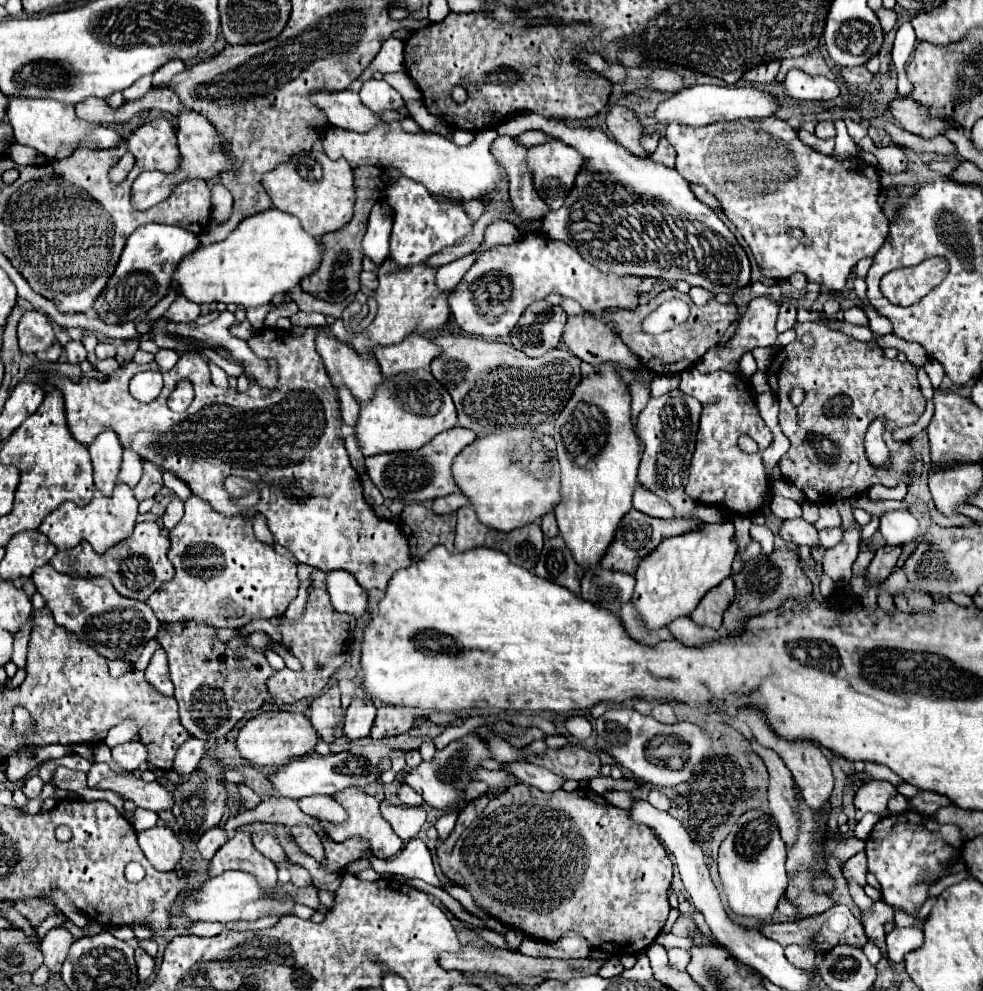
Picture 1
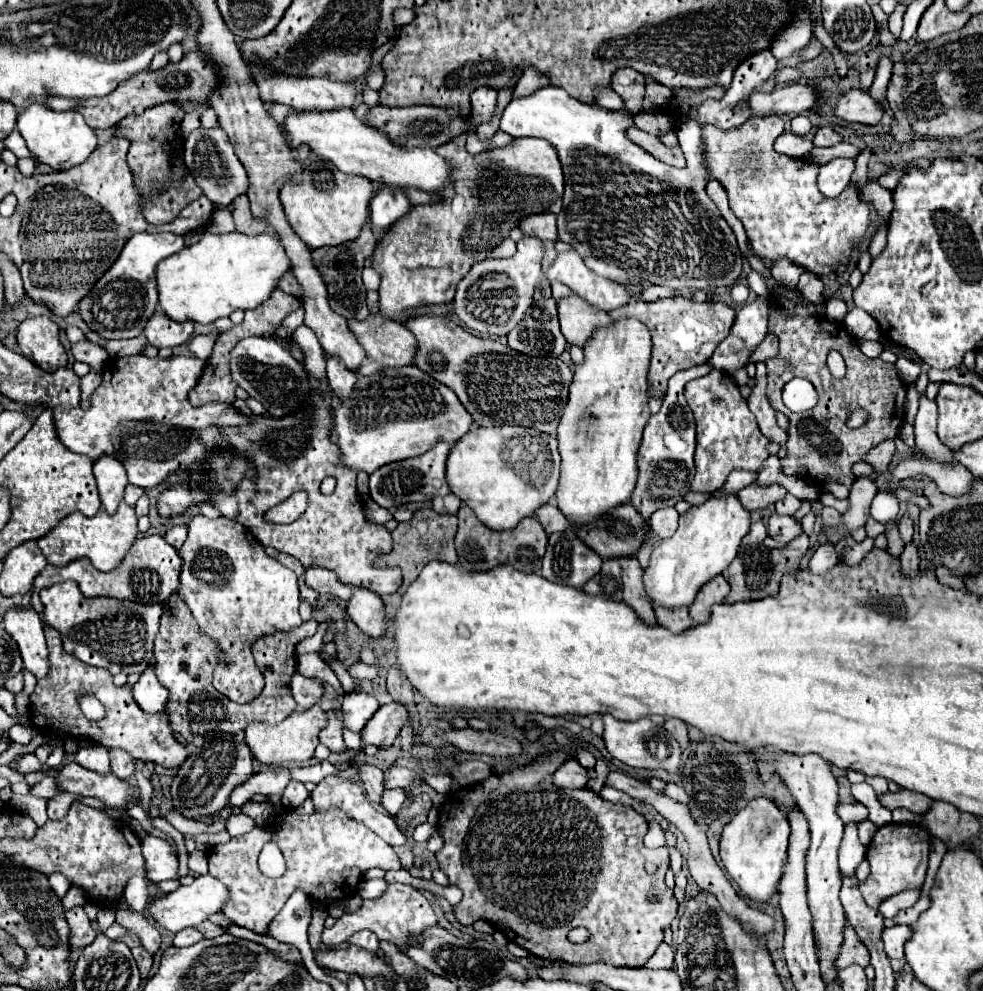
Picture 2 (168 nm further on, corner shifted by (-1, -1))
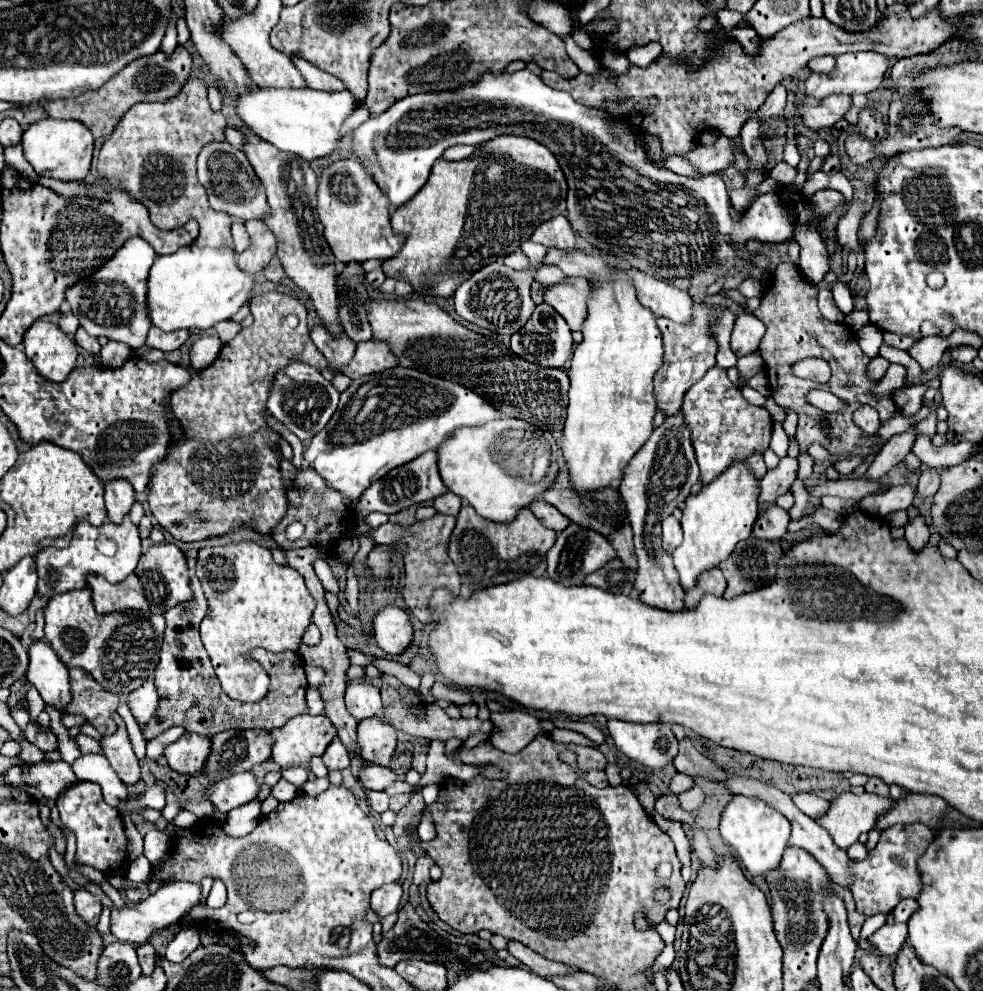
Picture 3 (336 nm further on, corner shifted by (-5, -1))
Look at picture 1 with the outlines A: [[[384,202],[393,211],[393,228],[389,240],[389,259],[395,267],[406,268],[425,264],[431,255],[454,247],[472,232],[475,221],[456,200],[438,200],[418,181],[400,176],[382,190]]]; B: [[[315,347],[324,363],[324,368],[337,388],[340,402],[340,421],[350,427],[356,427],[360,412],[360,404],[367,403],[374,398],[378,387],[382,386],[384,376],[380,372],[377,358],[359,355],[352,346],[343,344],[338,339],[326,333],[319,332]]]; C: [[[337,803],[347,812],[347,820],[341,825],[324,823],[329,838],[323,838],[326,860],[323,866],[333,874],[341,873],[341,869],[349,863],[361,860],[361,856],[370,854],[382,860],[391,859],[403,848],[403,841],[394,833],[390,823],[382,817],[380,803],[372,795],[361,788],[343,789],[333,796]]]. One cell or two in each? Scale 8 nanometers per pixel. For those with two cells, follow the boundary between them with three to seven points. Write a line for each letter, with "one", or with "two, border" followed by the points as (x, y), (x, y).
A: one
B: two, border (337, 388), (345, 387), (359, 404)
C: two, border (329, 838), (337, 842), (354, 837), (363, 839), (368, 845), (370, 853)

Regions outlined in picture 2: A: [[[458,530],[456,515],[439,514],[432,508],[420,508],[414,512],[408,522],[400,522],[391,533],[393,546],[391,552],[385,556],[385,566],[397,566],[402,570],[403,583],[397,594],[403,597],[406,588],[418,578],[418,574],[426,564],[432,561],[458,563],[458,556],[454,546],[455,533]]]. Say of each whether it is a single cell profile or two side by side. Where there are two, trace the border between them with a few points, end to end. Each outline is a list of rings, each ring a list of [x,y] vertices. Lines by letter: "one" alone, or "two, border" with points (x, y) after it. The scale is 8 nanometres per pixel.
A: one

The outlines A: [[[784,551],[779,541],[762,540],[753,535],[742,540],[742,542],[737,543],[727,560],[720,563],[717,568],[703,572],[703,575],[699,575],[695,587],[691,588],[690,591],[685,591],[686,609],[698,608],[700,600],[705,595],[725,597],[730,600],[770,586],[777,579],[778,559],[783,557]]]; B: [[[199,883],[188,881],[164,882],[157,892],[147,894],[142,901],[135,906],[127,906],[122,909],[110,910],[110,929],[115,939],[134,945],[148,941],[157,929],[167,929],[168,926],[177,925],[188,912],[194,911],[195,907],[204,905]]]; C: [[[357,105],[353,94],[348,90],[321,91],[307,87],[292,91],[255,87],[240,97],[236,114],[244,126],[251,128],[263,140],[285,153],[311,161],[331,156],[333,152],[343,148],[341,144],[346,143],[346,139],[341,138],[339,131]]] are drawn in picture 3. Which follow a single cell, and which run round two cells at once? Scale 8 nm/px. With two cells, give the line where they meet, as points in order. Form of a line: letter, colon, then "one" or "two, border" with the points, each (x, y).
A: two, border (718, 566), (726, 579), (723, 596)
B: one
C: one

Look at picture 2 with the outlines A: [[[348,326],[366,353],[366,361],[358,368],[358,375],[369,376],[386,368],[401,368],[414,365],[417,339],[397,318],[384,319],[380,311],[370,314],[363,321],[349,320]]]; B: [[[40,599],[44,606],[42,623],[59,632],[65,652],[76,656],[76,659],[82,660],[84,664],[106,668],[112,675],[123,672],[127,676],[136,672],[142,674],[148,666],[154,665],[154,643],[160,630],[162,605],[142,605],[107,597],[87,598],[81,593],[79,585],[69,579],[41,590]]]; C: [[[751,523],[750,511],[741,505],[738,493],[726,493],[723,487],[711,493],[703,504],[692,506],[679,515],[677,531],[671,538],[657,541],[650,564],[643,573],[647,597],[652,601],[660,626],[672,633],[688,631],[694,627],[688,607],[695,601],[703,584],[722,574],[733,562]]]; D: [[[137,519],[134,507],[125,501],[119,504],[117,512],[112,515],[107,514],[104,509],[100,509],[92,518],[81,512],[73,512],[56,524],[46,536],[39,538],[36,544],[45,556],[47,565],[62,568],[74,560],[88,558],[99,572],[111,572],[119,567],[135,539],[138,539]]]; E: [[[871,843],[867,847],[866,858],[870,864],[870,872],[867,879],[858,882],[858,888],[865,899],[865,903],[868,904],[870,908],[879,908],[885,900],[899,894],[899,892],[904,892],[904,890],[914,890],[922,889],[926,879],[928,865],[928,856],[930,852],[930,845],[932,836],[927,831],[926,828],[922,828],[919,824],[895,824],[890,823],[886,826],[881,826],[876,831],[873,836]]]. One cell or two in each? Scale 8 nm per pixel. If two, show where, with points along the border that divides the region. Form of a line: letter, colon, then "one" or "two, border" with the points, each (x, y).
A: one
B: one
C: two, border (652, 603), (664, 607), (687, 607)
D: one
E: one

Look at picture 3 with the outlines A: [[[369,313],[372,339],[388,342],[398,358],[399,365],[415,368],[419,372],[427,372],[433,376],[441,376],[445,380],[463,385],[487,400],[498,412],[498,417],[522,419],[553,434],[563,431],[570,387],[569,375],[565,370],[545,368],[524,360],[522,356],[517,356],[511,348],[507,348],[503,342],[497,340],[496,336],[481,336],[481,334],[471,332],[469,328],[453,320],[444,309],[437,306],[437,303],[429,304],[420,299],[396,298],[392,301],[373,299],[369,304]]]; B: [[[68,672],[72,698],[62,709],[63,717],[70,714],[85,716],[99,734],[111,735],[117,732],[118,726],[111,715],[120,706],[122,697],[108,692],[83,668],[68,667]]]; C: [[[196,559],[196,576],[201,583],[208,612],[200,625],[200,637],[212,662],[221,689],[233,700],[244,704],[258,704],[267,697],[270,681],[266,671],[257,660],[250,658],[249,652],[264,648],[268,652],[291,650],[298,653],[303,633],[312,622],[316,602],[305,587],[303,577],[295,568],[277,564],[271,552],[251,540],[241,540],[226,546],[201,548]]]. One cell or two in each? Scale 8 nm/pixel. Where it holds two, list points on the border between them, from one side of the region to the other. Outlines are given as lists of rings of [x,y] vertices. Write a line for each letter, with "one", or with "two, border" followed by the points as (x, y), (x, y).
A: one
B: one
C: one

